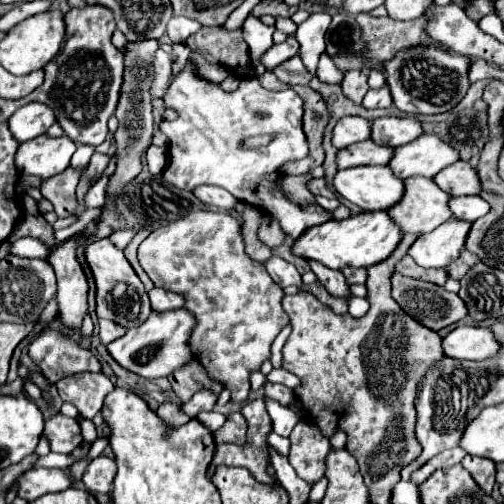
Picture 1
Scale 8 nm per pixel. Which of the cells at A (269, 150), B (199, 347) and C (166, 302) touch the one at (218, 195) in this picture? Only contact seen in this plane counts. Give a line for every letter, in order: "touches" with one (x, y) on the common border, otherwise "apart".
A: touches (218, 186)
B: touches (216, 209)
C: apart

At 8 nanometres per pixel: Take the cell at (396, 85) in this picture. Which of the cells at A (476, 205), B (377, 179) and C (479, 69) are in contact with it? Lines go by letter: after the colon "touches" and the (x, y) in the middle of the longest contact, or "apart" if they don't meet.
A: apart
B: apart
C: touches (468, 72)

